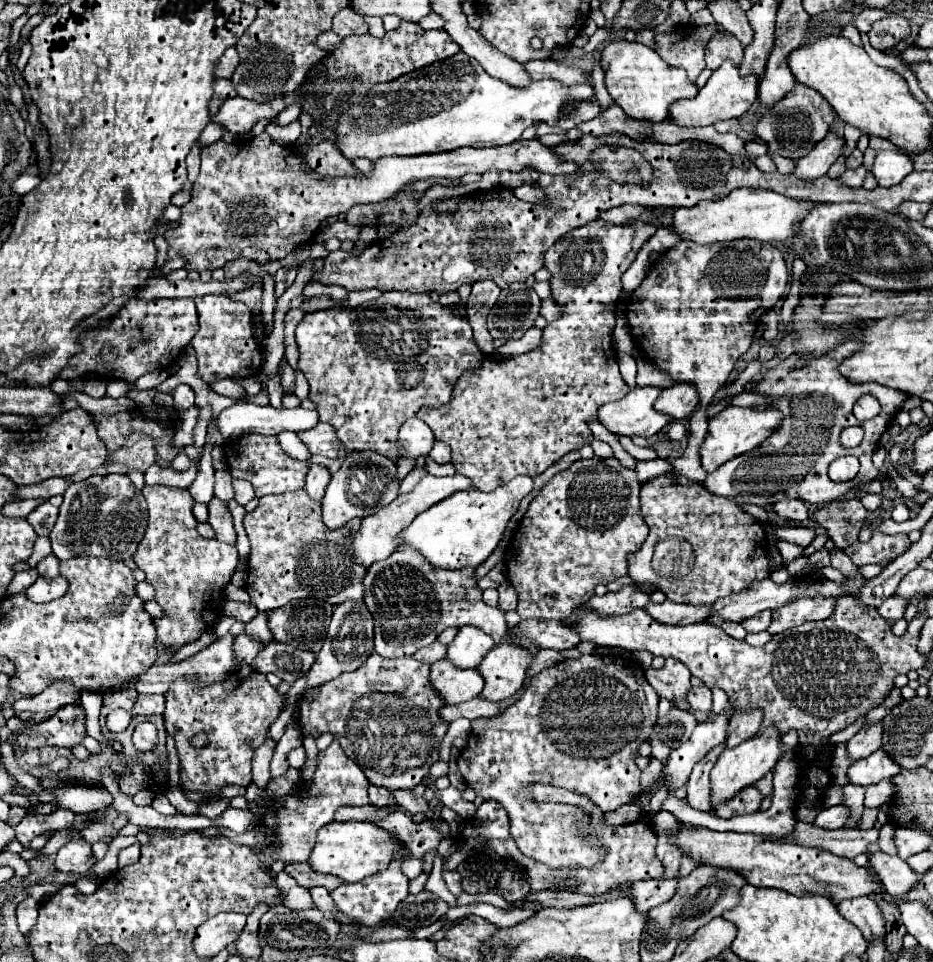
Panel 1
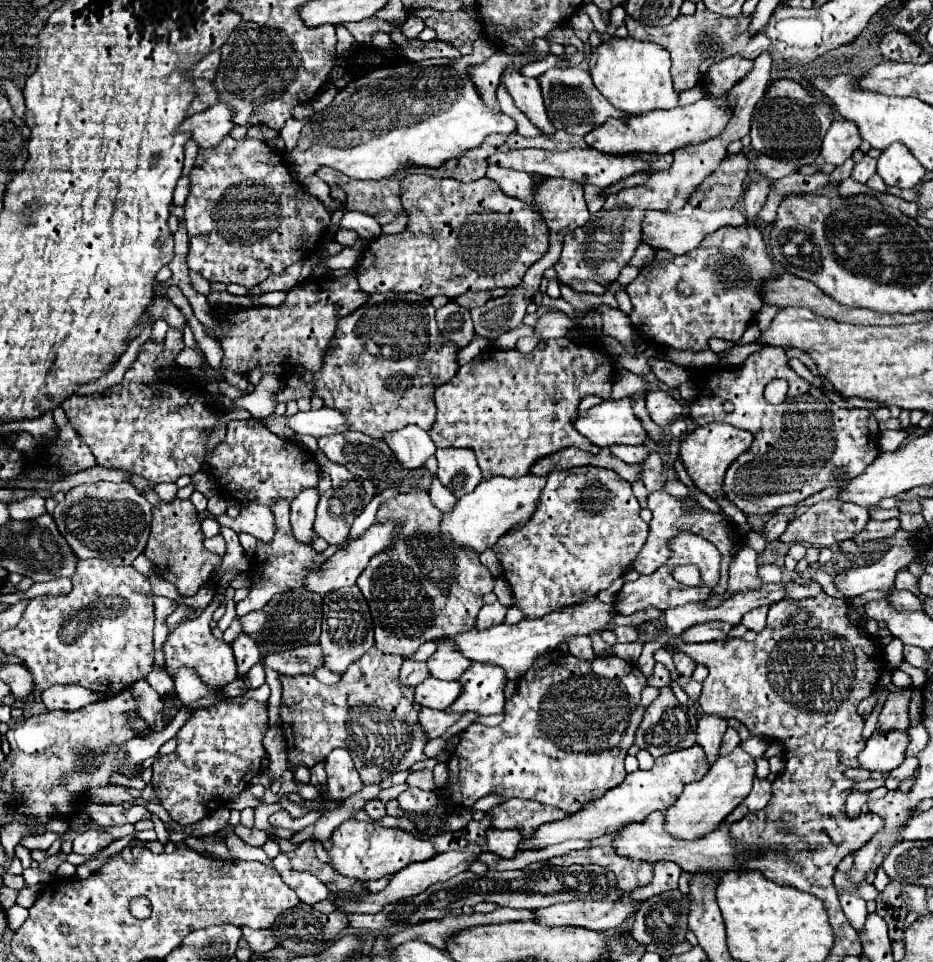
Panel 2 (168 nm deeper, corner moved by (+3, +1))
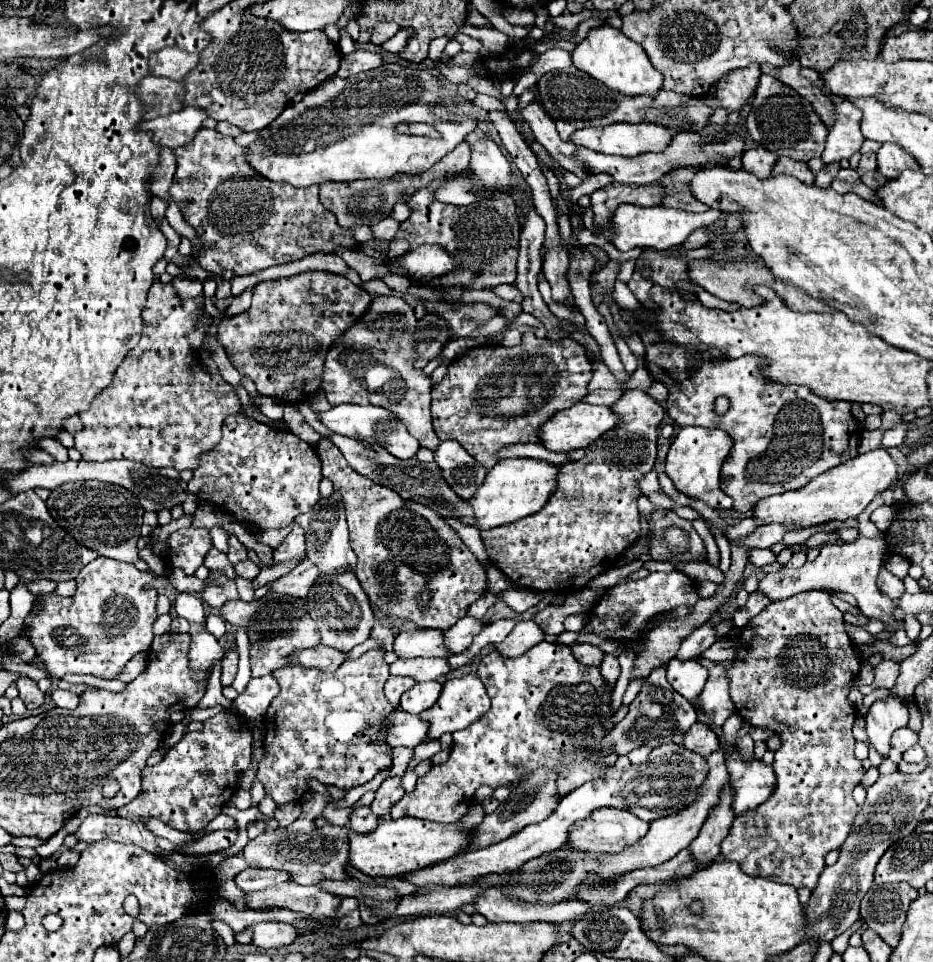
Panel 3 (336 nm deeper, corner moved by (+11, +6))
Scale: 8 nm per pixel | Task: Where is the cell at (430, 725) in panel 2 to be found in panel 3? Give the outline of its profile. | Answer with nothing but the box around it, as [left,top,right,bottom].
[384,709,428,747]

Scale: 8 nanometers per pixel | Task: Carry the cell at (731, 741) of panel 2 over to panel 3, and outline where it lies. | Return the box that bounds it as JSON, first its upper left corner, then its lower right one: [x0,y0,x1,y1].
[682,721,720,757]

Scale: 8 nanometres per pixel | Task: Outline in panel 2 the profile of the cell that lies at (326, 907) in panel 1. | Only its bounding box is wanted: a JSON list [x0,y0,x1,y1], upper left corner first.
[274,854,330,904]

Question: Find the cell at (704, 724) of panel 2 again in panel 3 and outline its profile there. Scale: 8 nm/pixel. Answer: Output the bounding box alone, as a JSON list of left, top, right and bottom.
[696,659,734,725]

